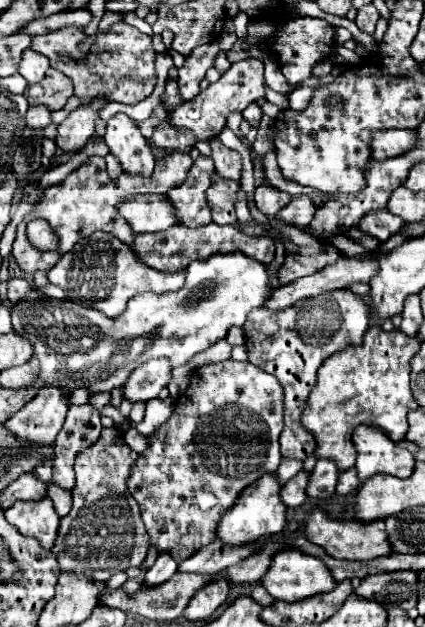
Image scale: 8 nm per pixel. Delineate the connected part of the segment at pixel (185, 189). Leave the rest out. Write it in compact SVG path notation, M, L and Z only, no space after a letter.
M200 155L193 162L186 180L180 186L174 186L166 192L166 200L176 210L176 224L186 228L200 228L212 222L204 192L210 186L210 176L214 172L212 158Z

